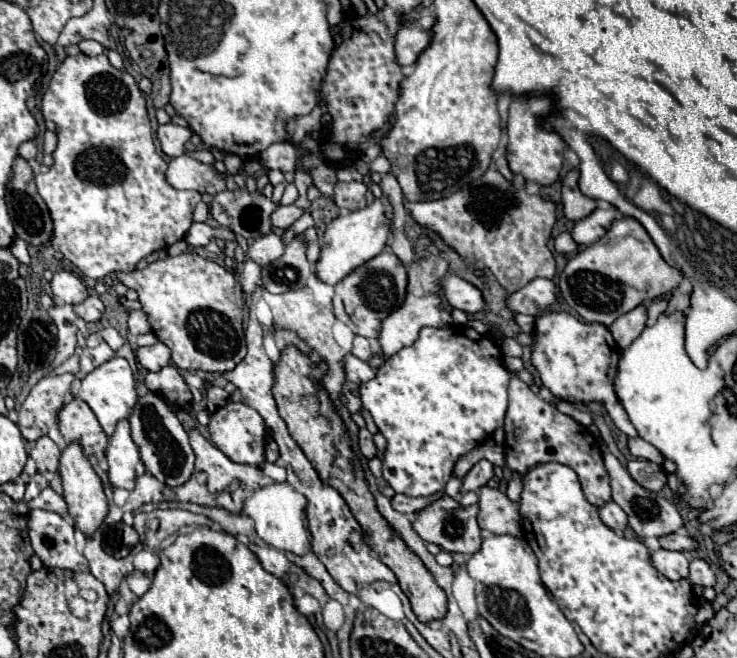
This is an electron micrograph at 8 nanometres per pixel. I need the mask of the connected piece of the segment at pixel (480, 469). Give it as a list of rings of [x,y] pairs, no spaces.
[[[480,460],[462,480],[462,494],[470,492],[470,490],[478,490],[480,486],[488,484],[488,480],[492,480],[494,476],[494,464],[488,460]]]

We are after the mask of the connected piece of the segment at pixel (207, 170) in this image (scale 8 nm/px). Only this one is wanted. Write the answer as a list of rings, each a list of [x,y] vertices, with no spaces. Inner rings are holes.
[[[188,154],[172,158],[166,176],[178,190],[196,190],[200,194],[218,194],[226,190],[226,182],[216,168],[198,162]]]

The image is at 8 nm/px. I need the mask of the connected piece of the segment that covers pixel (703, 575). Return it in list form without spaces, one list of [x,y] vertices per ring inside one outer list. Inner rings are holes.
[[[694,558],[690,562],[690,582],[692,584],[700,584],[700,586],[714,586],[716,584],[716,574],[710,568],[710,564],[706,560]]]

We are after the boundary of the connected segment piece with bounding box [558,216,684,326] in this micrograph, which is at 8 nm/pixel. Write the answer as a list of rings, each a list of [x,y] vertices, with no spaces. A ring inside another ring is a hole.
[[[618,216],[612,228],[596,244],[586,246],[568,260],[564,272],[560,274],[558,288],[564,300],[586,322],[610,326],[618,316],[630,312],[638,304],[668,294],[672,288],[680,286],[682,280],[682,272],[664,262],[644,226],[630,216]],[[598,276],[604,276],[606,282],[614,284],[598,284]]]

